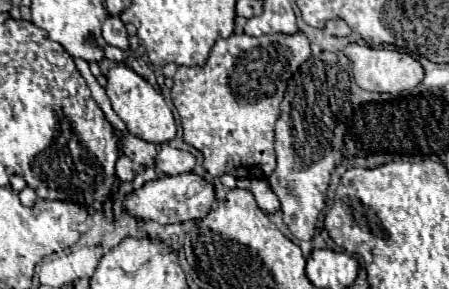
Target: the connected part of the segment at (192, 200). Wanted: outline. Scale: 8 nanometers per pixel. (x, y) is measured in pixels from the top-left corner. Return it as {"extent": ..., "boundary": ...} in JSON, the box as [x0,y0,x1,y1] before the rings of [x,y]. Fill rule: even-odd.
{"extent":[124,173,214,225],"boundary":[[[180,173],[174,177],[160,177],[144,183],[140,189],[134,189],[124,199],[124,211],[138,221],[156,221],[162,225],[182,223],[188,219],[202,219],[210,213],[214,205],[214,187],[194,173]],[[180,195],[180,201],[176,199]]]}

